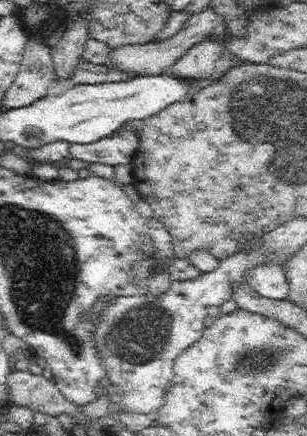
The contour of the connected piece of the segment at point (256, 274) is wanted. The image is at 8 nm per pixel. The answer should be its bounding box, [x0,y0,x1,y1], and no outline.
[246,264,289,299]

